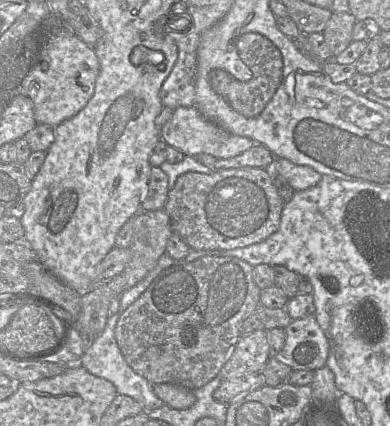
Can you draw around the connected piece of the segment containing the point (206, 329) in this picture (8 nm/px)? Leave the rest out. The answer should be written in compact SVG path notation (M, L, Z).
M205 256L163 270L151 285L120 316L115 338L132 370L152 385L178 384L189 390L215 378L240 335L243 320L260 305L261 289L254 280L253 266L234 257Z

